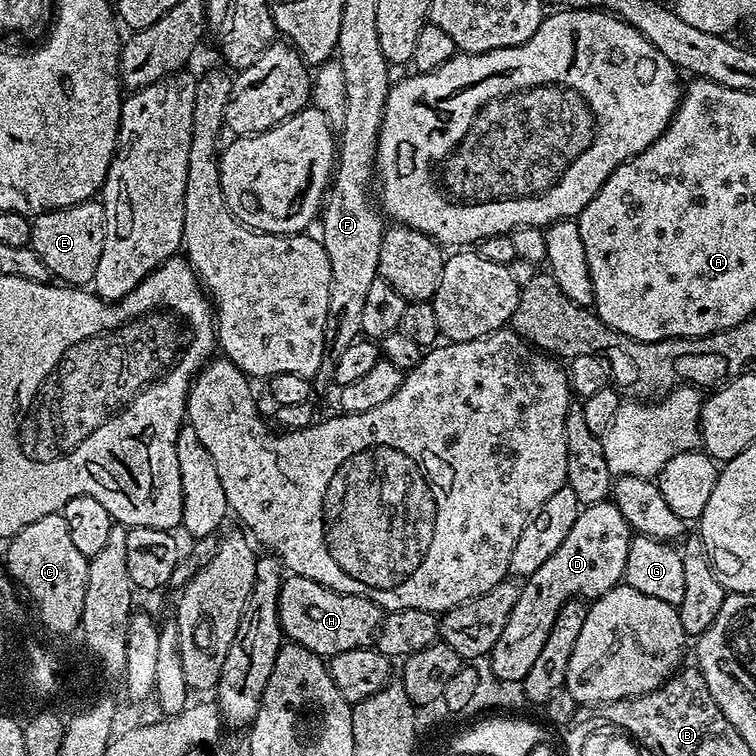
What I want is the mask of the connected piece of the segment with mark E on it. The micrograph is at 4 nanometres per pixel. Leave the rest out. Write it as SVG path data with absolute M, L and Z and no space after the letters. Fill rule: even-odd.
M99 199L84 200L81 204L44 212L32 220L32 243L30 247L38 254L57 281L68 286L88 286L92 284L98 270L98 258L102 258L102 242L106 238L106 214Z

